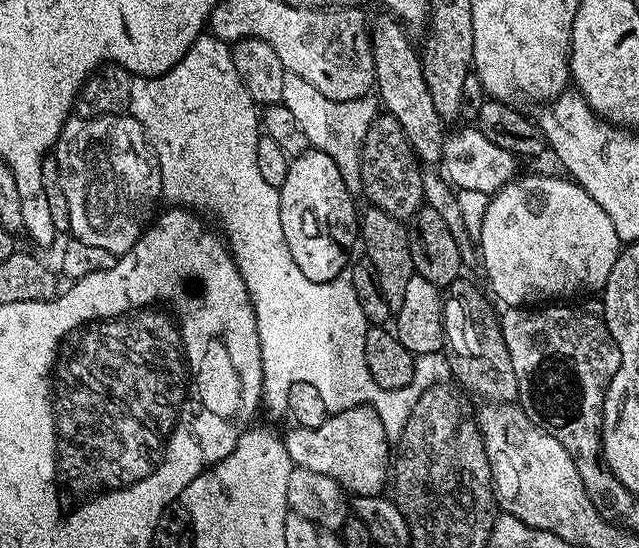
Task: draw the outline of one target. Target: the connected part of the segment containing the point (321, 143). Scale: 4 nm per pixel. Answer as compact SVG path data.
M290 73L285 77L281 85L281 97L283 107L297 117L301 129L305 129L305 137L308 144L314 150L333 157L337 169L341 171L341 177L351 192L359 193L363 190L361 181L361 157L363 156L363 142L373 125L375 116L380 114L381 107L374 94L362 95L360 99L349 101L337 101L325 97L305 77L297 77Z

